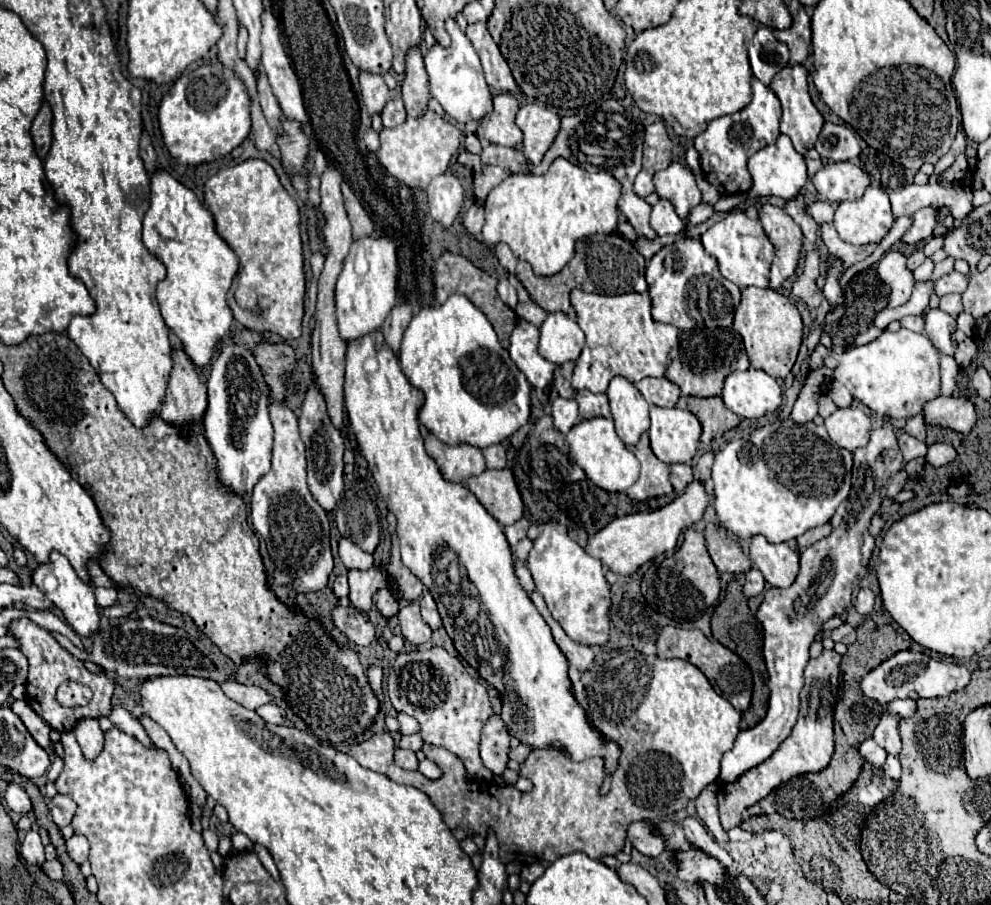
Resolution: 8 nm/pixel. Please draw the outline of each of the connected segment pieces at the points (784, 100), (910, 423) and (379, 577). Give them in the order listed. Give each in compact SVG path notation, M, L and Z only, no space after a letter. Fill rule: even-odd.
M801 64L787 66L773 78L773 92L777 94L777 98L781 100L781 106L783 106L781 132L791 138L795 150L801 156L805 156L813 148L813 144L815 144L815 140L817 140L817 136L819 136L819 132L823 128L823 116L813 106L811 96L809 96L807 90L809 90L809 86L807 86L807 70Z
M921 414L913 416L907 420L907 426L905 426L905 432L911 434L913 438L919 438L921 442L925 442L925 424L923 424L923 418Z
M349 570L349 600L361 612L373 606L373 594L385 586L387 574L383 570Z

